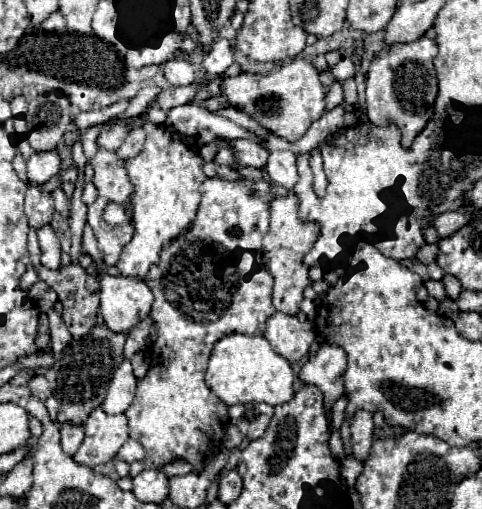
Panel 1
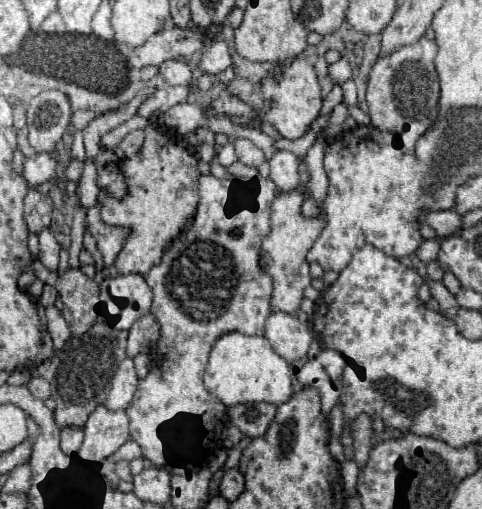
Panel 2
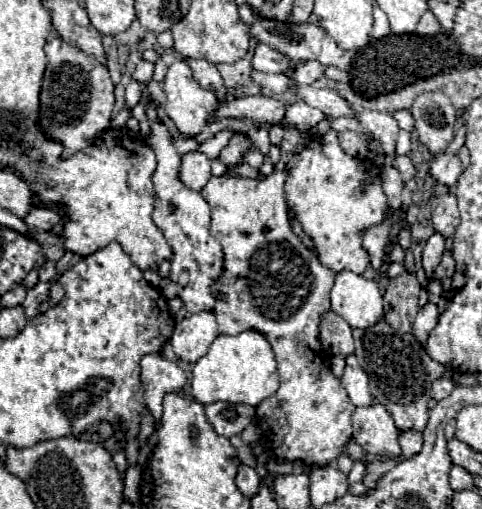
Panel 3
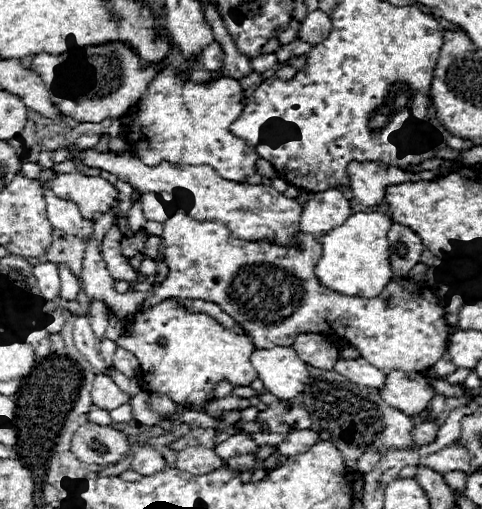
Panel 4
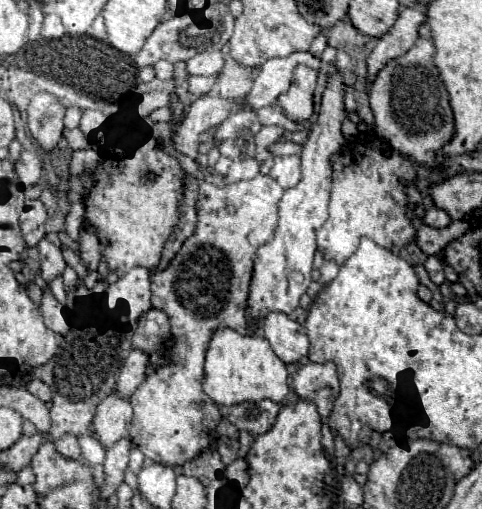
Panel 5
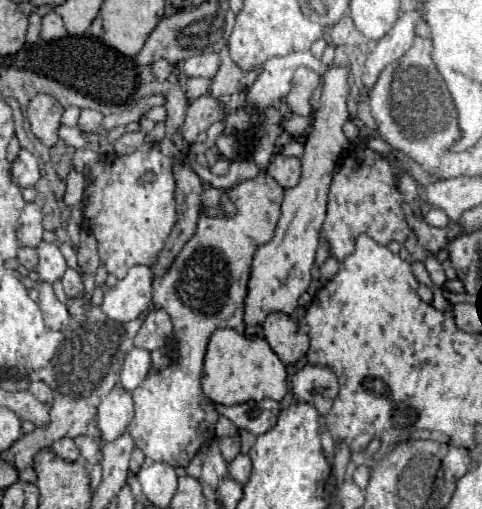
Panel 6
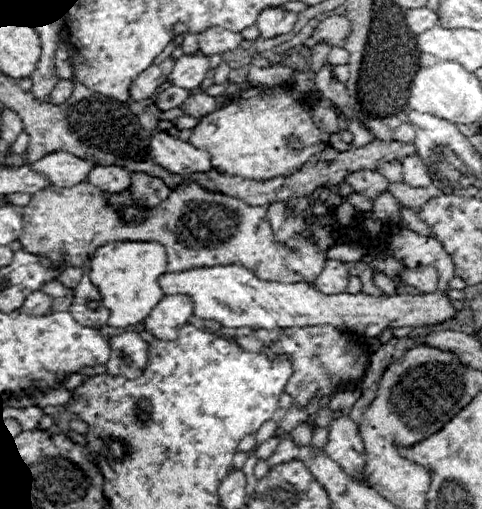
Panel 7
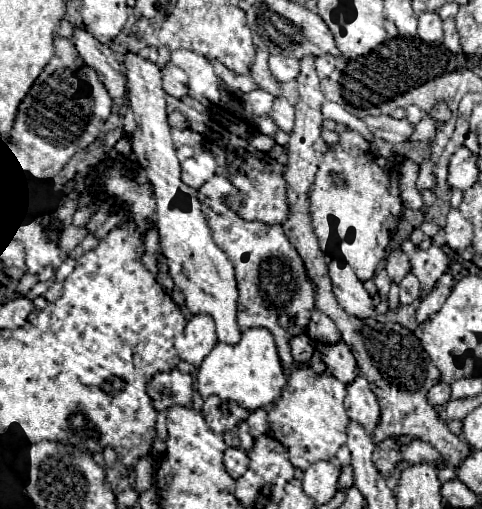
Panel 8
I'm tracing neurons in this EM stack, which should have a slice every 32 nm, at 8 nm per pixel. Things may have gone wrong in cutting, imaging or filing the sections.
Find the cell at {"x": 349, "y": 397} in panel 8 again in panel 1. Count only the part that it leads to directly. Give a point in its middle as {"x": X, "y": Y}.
{"x": 105, "y": 434}

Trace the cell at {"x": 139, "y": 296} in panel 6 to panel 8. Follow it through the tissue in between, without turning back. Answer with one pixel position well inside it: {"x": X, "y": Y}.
{"x": 347, "y": 291}

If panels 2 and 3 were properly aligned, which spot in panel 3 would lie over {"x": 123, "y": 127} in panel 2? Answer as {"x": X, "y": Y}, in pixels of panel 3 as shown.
{"x": 358, "y": 127}

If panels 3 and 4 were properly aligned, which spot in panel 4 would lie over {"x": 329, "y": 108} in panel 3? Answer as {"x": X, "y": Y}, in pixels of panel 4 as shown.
{"x": 91, "y": 338}

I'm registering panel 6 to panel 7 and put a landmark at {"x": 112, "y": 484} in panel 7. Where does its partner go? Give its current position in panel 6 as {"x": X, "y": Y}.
{"x": 436, "y": 432}

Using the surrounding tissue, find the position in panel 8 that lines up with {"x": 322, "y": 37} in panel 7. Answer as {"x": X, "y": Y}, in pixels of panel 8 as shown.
{"x": 434, "y": 127}

